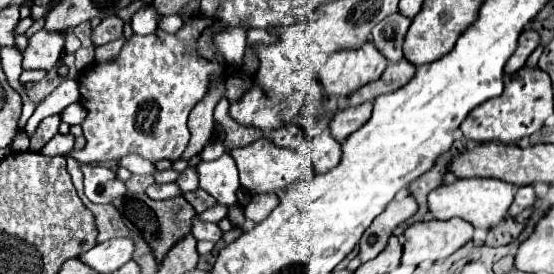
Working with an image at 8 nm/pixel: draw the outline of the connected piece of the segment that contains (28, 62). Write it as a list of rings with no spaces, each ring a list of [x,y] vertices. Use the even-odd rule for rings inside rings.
[[[40,30],[36,32],[30,42],[28,48],[24,50],[24,62],[22,66],[28,68],[42,68],[42,70],[50,70],[58,58],[64,52],[64,44],[66,44],[66,34],[68,32],[50,32],[50,30]]]

